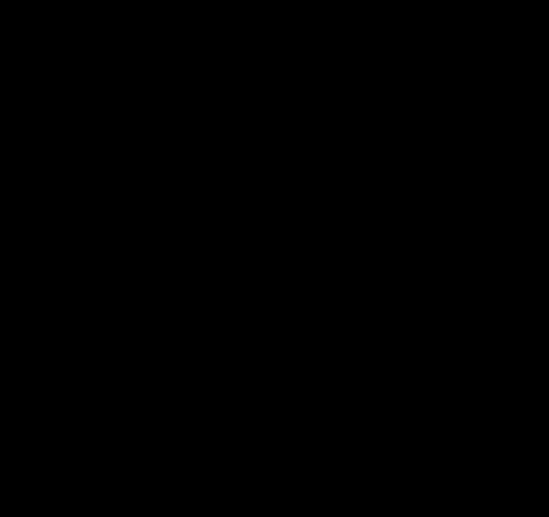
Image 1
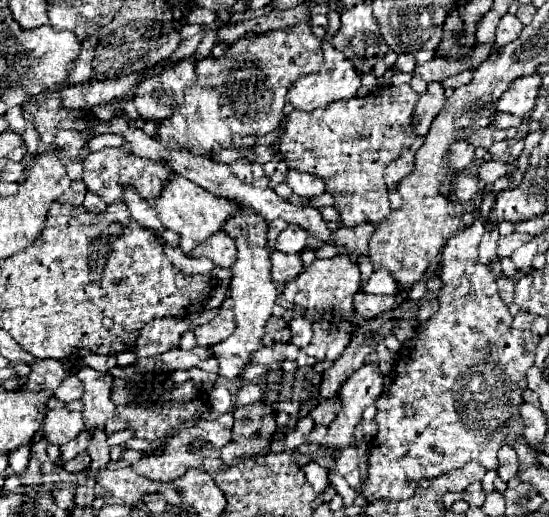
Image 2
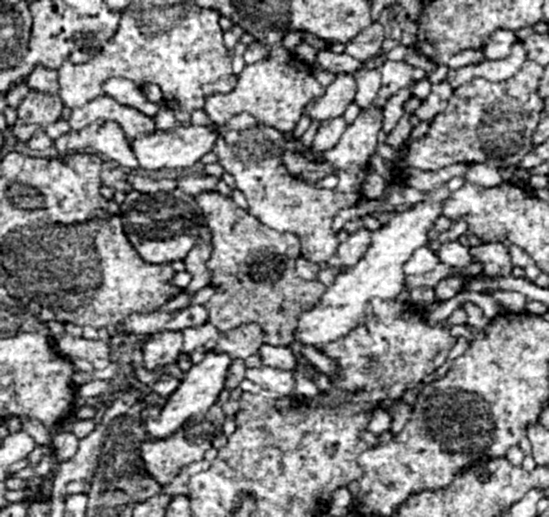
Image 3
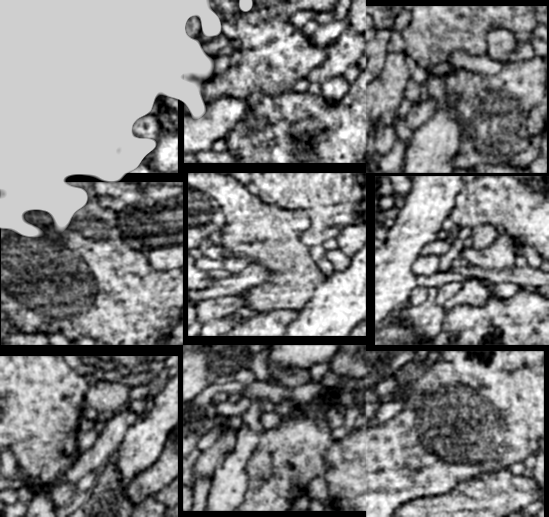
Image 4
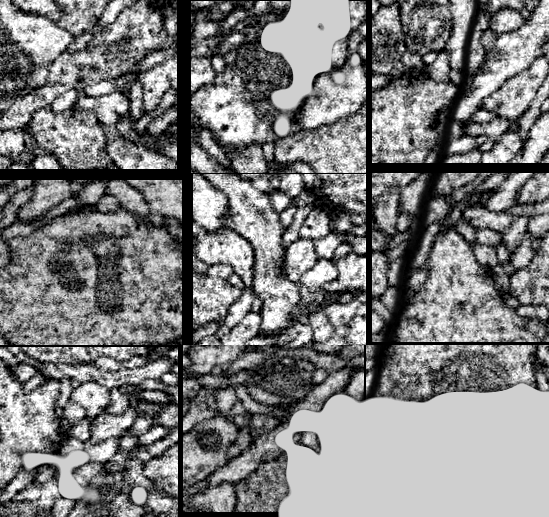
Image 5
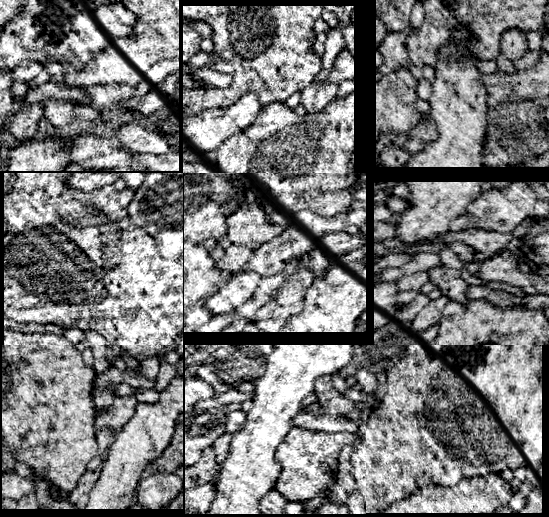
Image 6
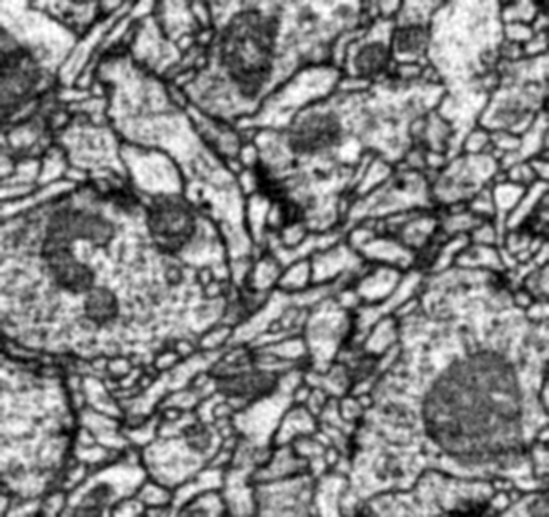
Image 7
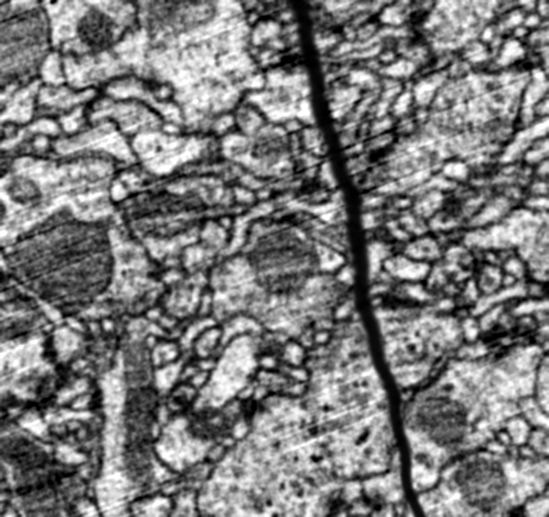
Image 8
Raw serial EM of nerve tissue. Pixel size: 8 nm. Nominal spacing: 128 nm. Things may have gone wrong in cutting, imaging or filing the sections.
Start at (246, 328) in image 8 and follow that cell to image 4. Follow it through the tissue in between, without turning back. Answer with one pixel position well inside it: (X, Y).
(270, 325)

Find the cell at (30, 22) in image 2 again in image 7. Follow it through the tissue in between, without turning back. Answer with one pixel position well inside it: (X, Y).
(81, 16)

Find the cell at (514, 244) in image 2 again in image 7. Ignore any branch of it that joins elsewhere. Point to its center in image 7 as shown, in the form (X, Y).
(485, 235)

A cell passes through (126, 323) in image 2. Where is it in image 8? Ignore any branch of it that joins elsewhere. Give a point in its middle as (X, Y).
(62, 233)

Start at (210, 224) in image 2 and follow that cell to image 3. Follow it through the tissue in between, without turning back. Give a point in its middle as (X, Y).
(108, 139)

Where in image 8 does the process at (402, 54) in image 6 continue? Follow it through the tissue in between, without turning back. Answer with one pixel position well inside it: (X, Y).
(341, 100)

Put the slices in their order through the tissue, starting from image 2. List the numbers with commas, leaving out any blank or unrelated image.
2, 5, 7, 6, 4, 3, 8

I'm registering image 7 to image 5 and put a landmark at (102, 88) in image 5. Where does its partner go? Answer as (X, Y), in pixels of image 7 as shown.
(106, 90)

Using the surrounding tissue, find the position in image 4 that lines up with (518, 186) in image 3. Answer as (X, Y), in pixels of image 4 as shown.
(523, 183)

